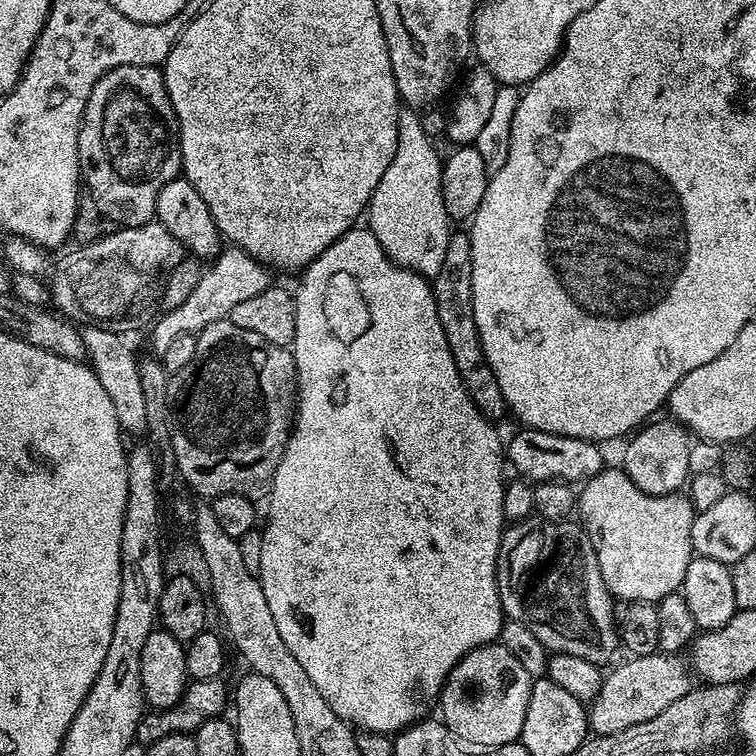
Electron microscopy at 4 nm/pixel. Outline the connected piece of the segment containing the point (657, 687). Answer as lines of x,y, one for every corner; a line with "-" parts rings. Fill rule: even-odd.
676,654
632,656
612,673
609,671
602,682
602,690
591,700
587,709
589,729
597,736
609,736
630,730
630,726
638,722
650,722
650,718
658,718
666,706
678,702
678,698
682,698
682,694
694,686
689,665
685,661
684,665
680,659

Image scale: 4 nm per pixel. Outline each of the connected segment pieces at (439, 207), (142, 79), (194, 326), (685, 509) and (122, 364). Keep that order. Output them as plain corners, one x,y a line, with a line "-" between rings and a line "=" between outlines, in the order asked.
401,107
398,150
370,198
366,227
395,264
431,278
442,270
450,221
442,202
442,156
436,153
434,140
422,130
420,119
421,113
417,109
=
141,64
138,66
118,66
117,68
111,68
110,71
98,78
98,82
94,82
94,86
90,90
90,98
86,102
84,116
80,120
78,154
80,155
80,170
83,183
86,185
86,191
94,198
94,202
105,221
112,223
113,220
113,225
122,228
137,228
149,223
155,217
158,190
162,190
162,186
166,186
166,182
177,179
182,172
180,167
180,129
176,127
176,115
168,97
163,71
159,67
142,66
=
225,247
209,264
212,265
209,268
207,265
201,271
198,286
194,286
194,291
186,297
186,302
182,302
182,306
167,309
163,313
165,316
153,326
152,348
156,351
153,353
164,353
166,346
170,346
170,342
174,342
174,338
182,334
195,334
210,322
227,318
230,310
238,306
238,302
244,302
246,298
254,298
254,294
262,294
262,290
270,286
269,269
259,264
254,257
243,252
241,248
=
611,466
605,467
597,476
590,477
590,479
583,482
578,492
578,515
580,514
578,520
594,546
594,554
598,558
598,570
602,570
602,582
606,582
606,586
613,597
617,601
635,602
641,600
647,604
659,602
662,598
666,598
666,594
677,591
683,585
686,578
686,566
690,566
694,555
690,530
692,529
692,523
694,522
697,511
693,508
692,501
688,499
687,495
651,496
651,494
644,493
642,489
639,489
625,471
619,467
616,468
611,468
=
88,322
80,328
80,337
84,343
87,363
92,372
106,386
106,394
110,394
110,402
114,402
114,414
118,418
121,429
125,433
147,433
146,398
142,395
142,380
138,358
135,357
128,344
116,332
111,332
111,327
101,326
96,322

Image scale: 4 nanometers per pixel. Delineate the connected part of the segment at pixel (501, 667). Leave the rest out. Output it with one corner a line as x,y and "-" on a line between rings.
484,644
481,648
470,650
456,663
454,670
450,670
450,674
444,680
444,689
440,692
439,715
448,729
465,745
483,750
515,744
522,734
522,722
526,722
526,706
530,702
533,679
534,677
526,674
525,668
518,663
518,658
514,658
514,654
510,654
510,650
506,650
503,644

